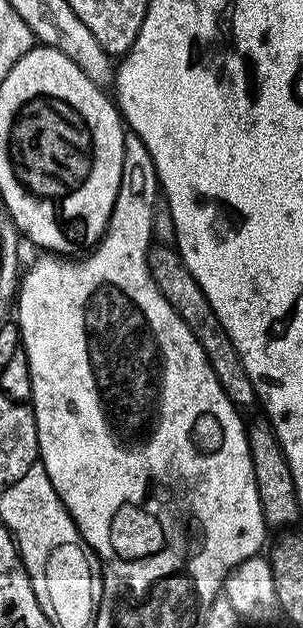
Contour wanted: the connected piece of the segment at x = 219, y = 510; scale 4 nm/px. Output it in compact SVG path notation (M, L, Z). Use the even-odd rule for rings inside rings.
M130 132L123 136L123 163L121 164L121 184L117 192L117 200L113 204L111 218L107 222L107 231L90 251L87 259L71 256L39 256L31 267L26 267L17 291L19 302L19 336L21 349L27 354L29 372L32 378L32 394L30 405L35 411L37 420L37 440L41 444L39 462L45 468L57 496L64 508L75 522L84 543L101 563L103 575L102 586L111 586L111 594L115 594L115 586L123 590L135 590L135 594L143 594L147 590L147 582L151 578L159 578L159 574L167 574L167 570L179 570L179 566L187 566L191 574L195 574L195 582L199 582L199 590L207 594L207 598L215 598L224 589L224 582L231 571L250 558L258 555L263 549L263 541L269 534L269 527L262 516L261 501L258 499L257 482L254 480L253 460L250 459L250 446L247 443L247 429L240 411L225 396L221 384L217 384L217 376L213 376L213 368L209 368L209 360L201 348L201 344L189 332L185 320L177 316L177 312L165 300L165 296L157 288L151 275L149 251L153 246L151 237L151 218L155 215L155 202L161 196L157 168L153 164L153 156L149 156L149 148Z

